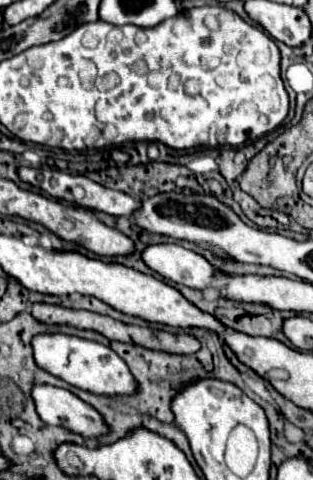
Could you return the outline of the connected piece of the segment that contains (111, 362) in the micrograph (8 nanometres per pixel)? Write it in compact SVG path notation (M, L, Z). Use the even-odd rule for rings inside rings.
M40 334L32 340L34 346L34 358L40 368L46 372L62 378L64 382L88 390L92 394L104 394L104 396L130 396L136 394L138 386L132 378L132 372L128 370L126 362L108 346L82 340L76 336L64 336L64 334Z

